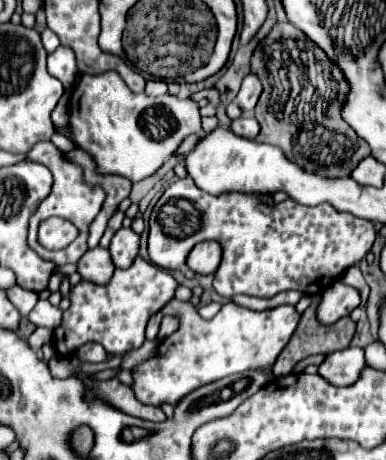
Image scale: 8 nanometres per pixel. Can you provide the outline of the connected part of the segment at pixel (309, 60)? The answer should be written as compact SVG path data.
M292 23L274 25L270 35L254 51L252 71L256 71L264 85L264 91L256 105L256 119L260 123L260 133L256 137L258 143L272 143L280 147L290 161L300 165L300 169L328 179L350 177L356 165L370 155L368 143L354 133L354 129L342 119L340 113L350 93L346 75L340 71L340 67L336 67L334 61L328 59L328 55L314 41L310 41Z

